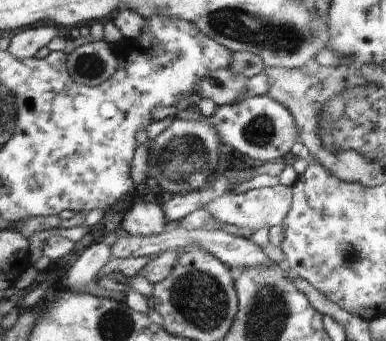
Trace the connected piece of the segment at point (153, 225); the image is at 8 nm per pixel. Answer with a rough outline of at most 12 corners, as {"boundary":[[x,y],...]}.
{"boundary":[[151,199],[135,203],[122,232],[158,235],[166,227],[162,207]]}

